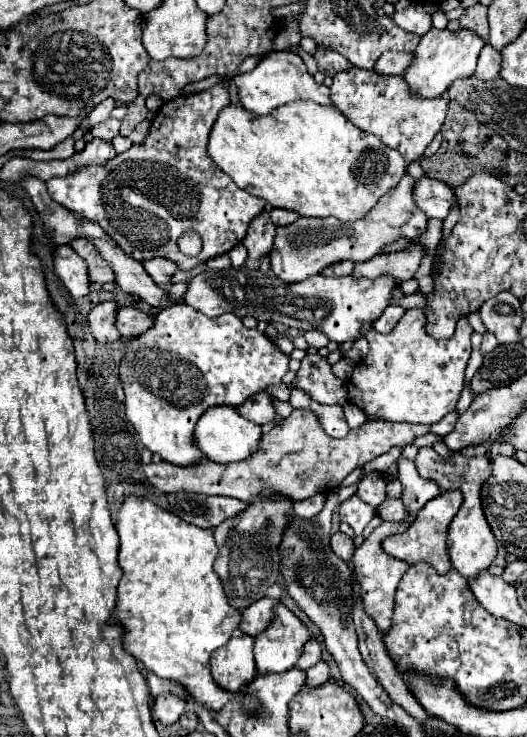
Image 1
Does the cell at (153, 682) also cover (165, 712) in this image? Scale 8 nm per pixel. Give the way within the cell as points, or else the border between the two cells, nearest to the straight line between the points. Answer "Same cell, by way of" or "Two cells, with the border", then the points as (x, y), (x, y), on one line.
Two cells, with the border (152, 699), (164, 693), (171, 693), (174, 695), (179, 695), (180, 697), (183, 697), (185, 700), (188, 700)

